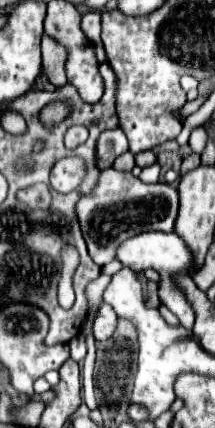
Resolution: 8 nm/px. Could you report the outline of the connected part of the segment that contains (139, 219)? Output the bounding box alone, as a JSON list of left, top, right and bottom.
[76,169,178,265]

